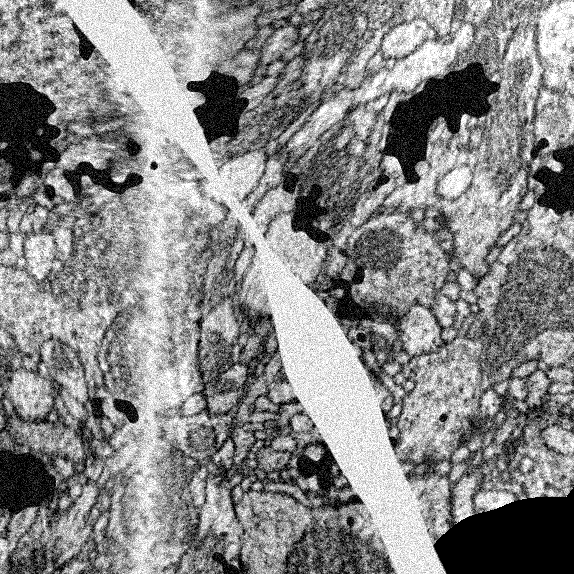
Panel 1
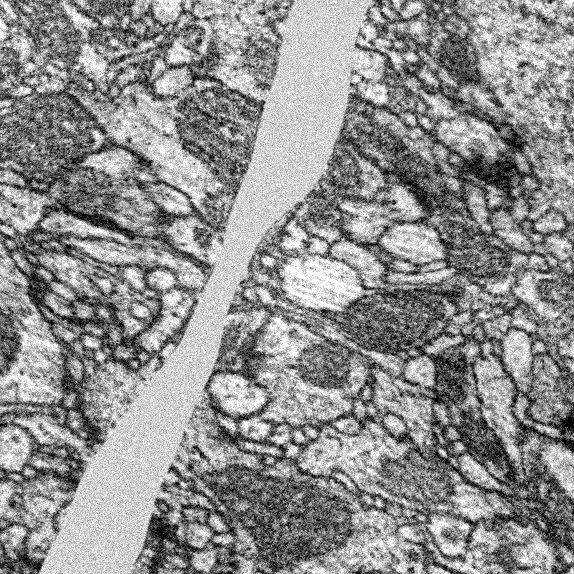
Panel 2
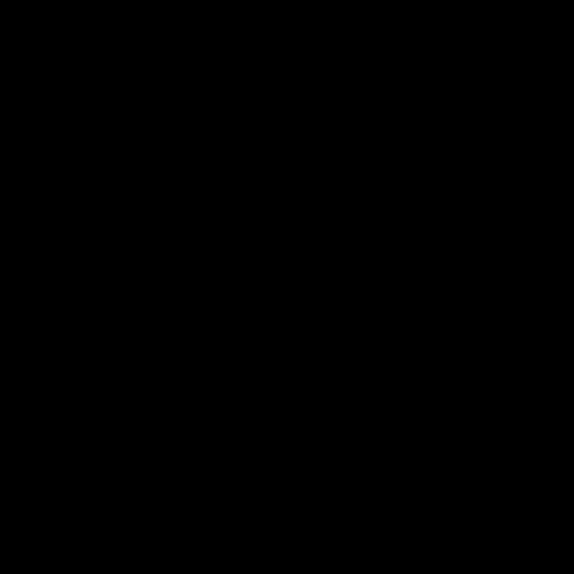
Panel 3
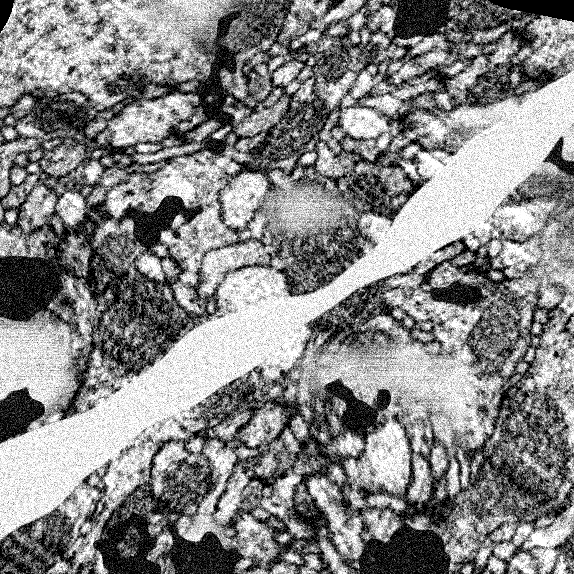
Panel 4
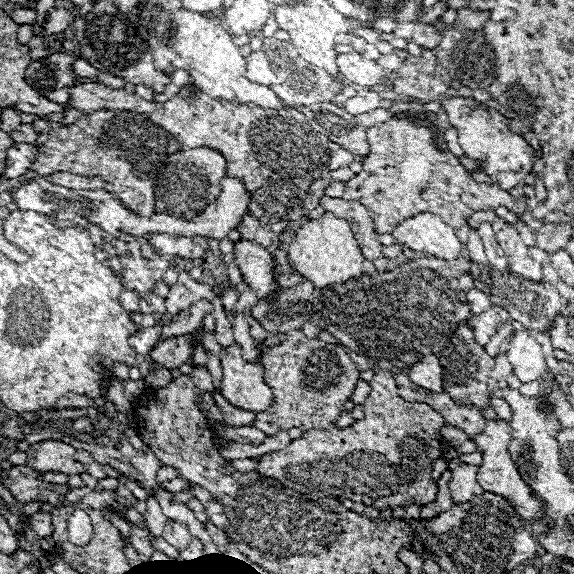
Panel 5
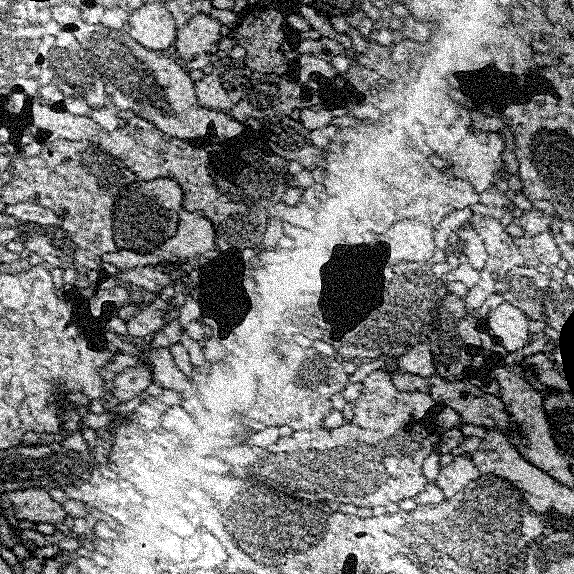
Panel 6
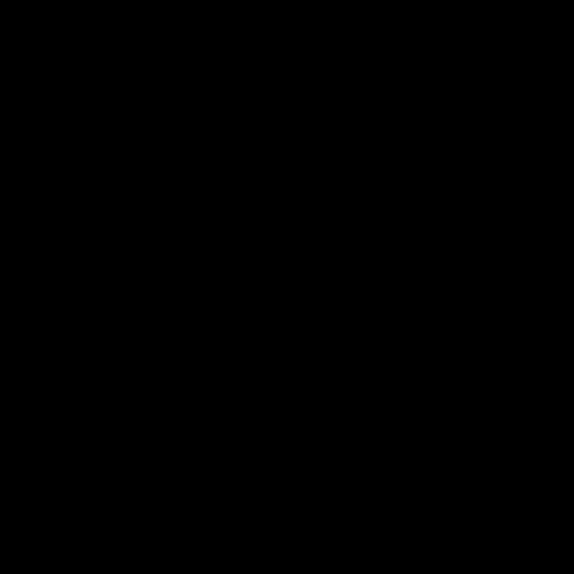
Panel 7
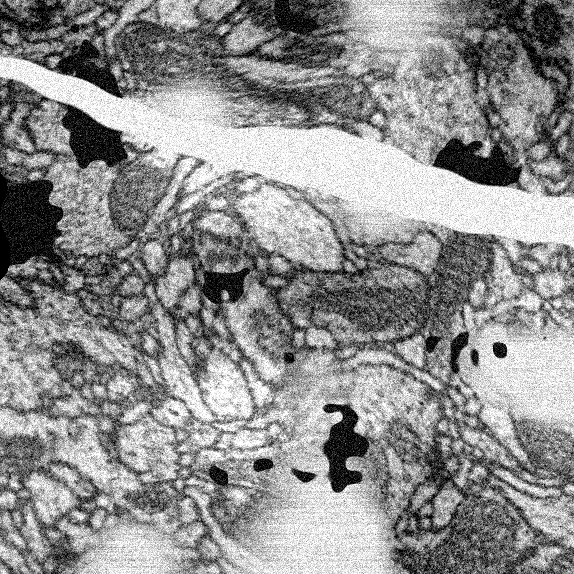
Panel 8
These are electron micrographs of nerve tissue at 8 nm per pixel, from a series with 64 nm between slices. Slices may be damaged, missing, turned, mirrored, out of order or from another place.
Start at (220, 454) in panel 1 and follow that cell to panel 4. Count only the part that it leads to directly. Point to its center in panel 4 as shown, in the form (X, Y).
(230, 504)

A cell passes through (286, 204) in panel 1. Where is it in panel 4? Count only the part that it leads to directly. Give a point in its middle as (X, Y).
(233, 257)

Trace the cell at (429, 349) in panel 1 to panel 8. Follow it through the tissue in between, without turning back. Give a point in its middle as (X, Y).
(224, 391)

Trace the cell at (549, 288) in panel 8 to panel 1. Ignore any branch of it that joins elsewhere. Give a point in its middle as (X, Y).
(283, 41)

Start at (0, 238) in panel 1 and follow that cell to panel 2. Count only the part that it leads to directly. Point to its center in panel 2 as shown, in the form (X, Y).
(380, 20)

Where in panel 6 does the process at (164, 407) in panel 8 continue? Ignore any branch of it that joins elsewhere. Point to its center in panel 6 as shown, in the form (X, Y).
(177, 421)

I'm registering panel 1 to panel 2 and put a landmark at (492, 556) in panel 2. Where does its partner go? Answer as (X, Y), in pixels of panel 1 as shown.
(567, 65)

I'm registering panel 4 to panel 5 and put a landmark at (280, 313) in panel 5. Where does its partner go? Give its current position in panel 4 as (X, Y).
(317, 391)

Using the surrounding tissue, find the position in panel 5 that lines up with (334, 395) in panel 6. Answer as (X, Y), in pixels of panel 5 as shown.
(342, 395)

